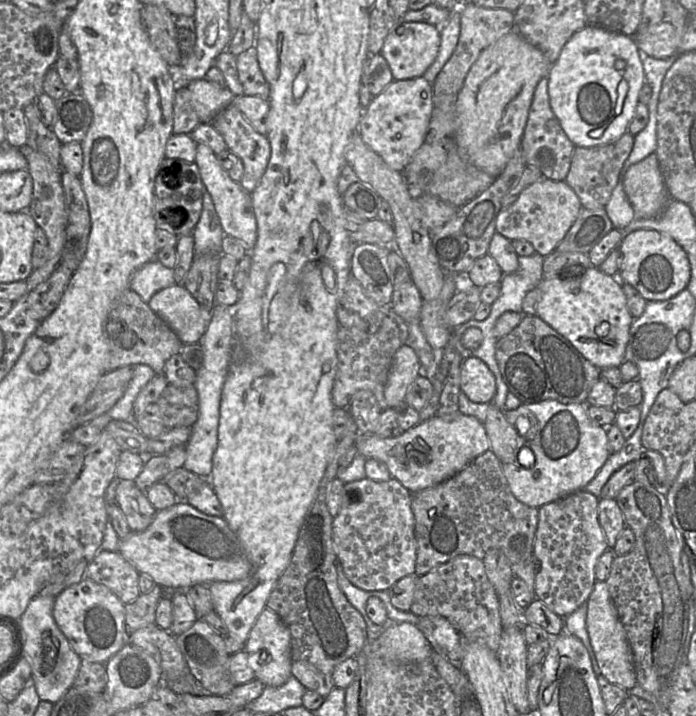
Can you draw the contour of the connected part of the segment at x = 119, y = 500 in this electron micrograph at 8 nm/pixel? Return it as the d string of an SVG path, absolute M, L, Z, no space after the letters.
M120 481L116 490L116 503L123 512L129 528L134 532L144 531L157 512L149 502L146 492L140 490L134 481Z

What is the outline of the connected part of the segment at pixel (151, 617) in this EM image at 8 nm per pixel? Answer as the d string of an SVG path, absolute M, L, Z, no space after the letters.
M155 585L148 594L142 594L125 604L125 625L128 633L156 623L156 608L164 597L164 588Z

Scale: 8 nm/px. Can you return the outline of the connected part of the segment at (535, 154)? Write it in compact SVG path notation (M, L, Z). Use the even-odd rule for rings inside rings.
M547 76L542 77L535 88L520 148L523 150L526 164L537 167L543 177L555 181L566 179L575 145L567 137L552 111L548 94Z

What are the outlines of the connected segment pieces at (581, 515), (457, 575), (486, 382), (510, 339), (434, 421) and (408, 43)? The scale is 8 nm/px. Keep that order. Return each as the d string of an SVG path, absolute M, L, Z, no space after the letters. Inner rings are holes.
M579 490L540 508L533 555L539 563L535 577L535 595L550 610L566 617L587 601L596 582L598 558L608 550L598 520L599 498Z
M459 555L418 577L410 611L418 617L442 616L459 635L497 652L503 630L498 595L490 583L483 560Z
M468 356L464 359L460 390L474 403L492 403L496 394L495 376L480 358Z
M524 315L516 328L498 339L495 356L509 391L527 404L550 399L586 404L591 389L602 377L599 368L537 315Z
M460 413L450 421L435 415L395 437L359 435L354 446L366 459L374 458L382 461L391 477L413 494L456 475L473 459L489 450L490 442L482 422L474 416Z
M400 21L385 38L381 49L394 80L405 80L423 76L434 62L440 47L440 28L425 22Z

